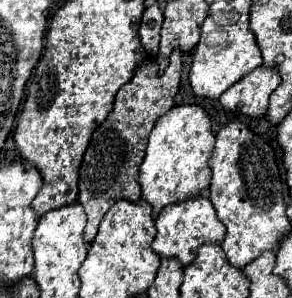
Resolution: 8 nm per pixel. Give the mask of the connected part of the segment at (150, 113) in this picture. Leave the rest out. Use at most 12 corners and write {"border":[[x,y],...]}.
{"border":[[182,53],[158,77],[148,57],[94,131],[78,201],[92,243],[120,199],[138,201],[138,167],[174,107]]}

